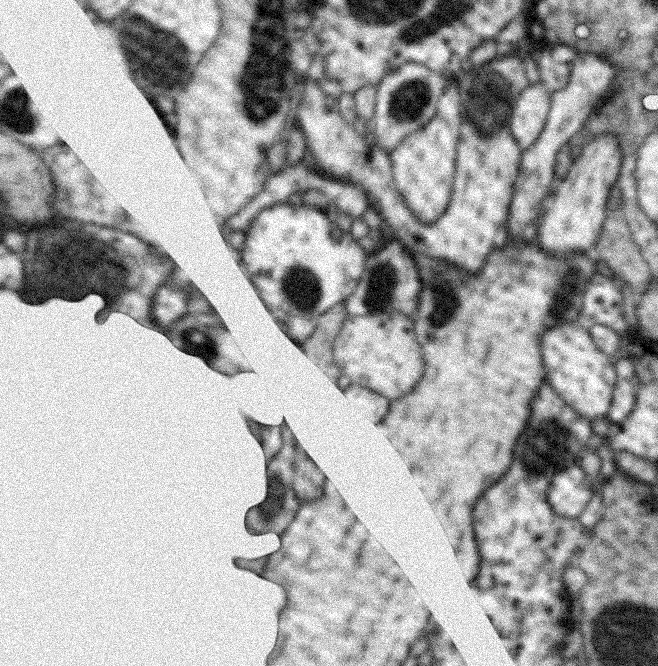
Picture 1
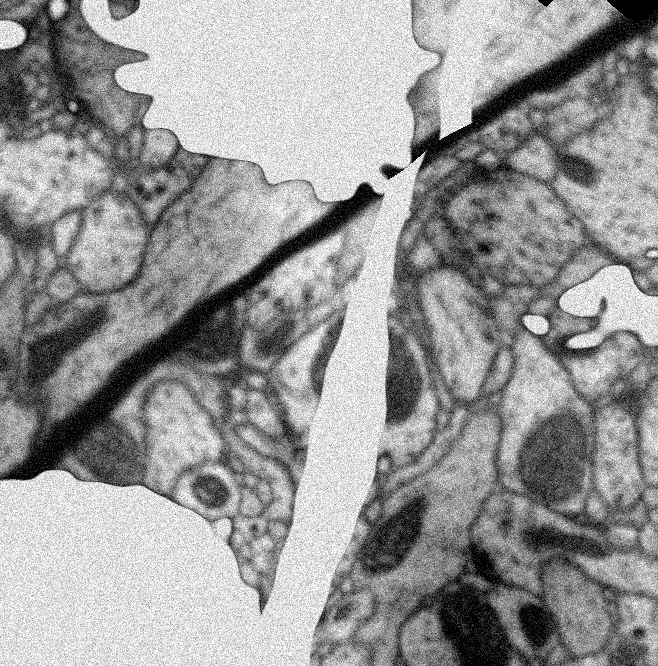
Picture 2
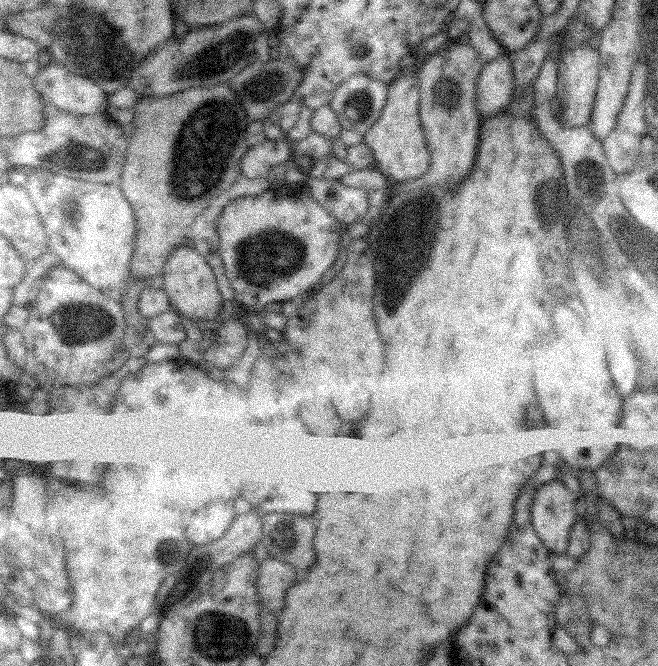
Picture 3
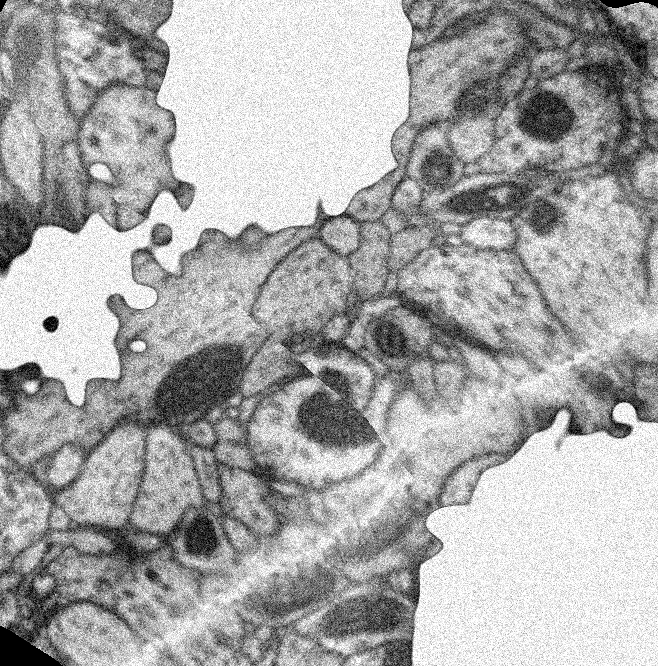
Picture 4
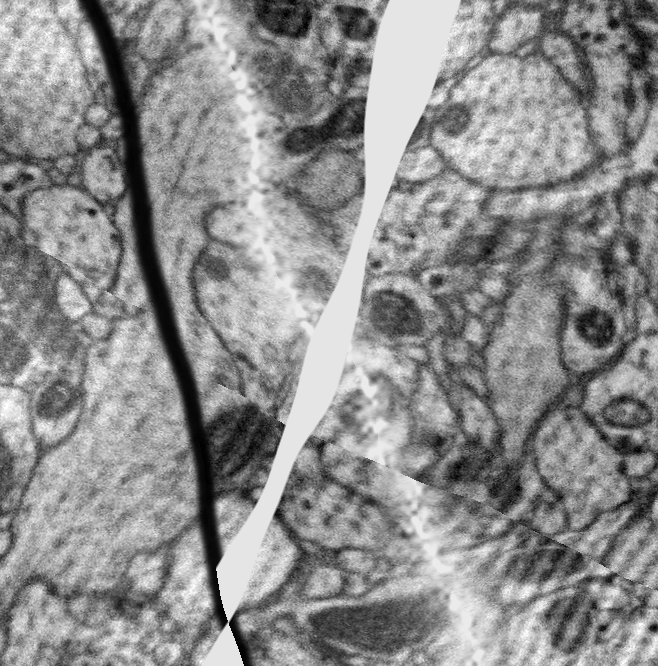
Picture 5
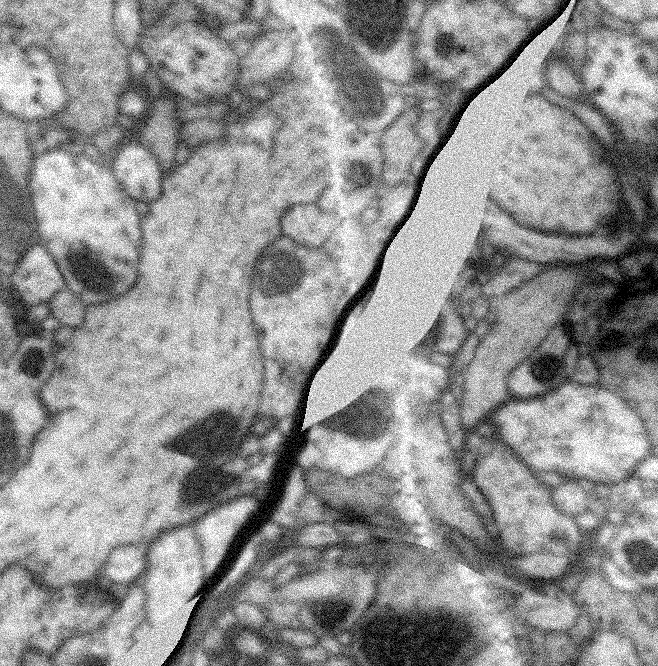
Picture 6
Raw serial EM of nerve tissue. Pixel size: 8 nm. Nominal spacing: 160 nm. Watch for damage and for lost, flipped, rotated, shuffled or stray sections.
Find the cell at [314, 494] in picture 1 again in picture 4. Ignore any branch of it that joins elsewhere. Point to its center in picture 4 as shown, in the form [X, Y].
[367, 260]

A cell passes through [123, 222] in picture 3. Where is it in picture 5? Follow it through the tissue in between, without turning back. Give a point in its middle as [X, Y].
[581, 468]

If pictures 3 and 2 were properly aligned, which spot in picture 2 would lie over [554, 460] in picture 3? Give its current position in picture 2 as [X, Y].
[146, 198]

